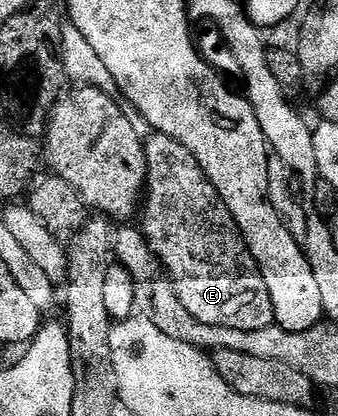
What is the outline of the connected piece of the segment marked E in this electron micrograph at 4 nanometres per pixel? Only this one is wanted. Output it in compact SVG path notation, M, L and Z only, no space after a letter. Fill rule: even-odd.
M154 134L145 141L146 146L146 166L148 175L146 178L146 190L144 196L144 207L140 212L140 231L145 236L146 241L150 243L150 248L154 251L155 256L158 257L163 269L167 272L171 283L174 286L174 292L180 298L180 302L187 307L188 312L192 314L197 321L204 322L205 325L226 326L229 329L236 330L258 330L264 329L268 325L274 323L274 307L271 304L268 288L263 280L262 272L258 268L257 262L253 254L247 248L245 240L241 236L238 229L238 224L232 218L232 214L226 208L226 203L223 202L221 196L218 194L218 189L215 188L214 183L206 177L206 172L200 166L200 162L195 158L191 152L184 147L178 140L173 140L170 136L163 136L161 134Z

